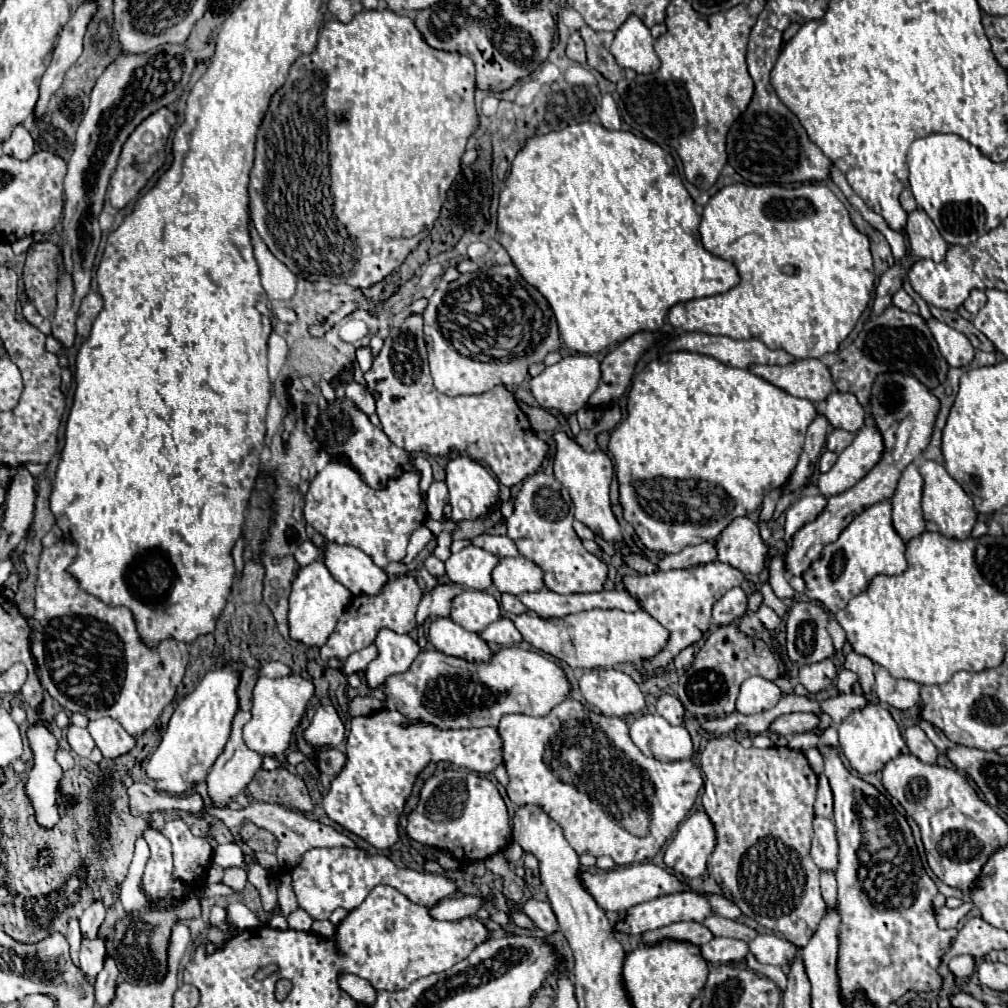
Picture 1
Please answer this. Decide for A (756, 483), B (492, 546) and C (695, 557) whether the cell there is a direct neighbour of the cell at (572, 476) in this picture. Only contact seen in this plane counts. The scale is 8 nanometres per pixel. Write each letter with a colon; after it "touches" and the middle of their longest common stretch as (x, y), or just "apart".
A: touches (614, 464)
B: apart
C: apart

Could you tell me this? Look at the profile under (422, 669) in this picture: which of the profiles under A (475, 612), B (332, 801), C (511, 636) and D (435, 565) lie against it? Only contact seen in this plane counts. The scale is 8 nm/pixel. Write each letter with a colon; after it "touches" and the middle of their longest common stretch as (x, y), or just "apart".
A: apart
B: touches (435, 725)
C: touches (510, 645)
D: apart

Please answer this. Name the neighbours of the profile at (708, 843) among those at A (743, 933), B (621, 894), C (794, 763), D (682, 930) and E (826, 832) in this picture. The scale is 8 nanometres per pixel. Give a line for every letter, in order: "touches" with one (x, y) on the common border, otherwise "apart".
A: apart
B: touches (669, 869)
C: touches (715, 837)
D: apart
E: apart

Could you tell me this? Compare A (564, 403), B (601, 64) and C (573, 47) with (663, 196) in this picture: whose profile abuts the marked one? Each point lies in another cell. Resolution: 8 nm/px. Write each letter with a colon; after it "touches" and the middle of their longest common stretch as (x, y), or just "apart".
A: touches (583, 353)
B: apart
C: apart

